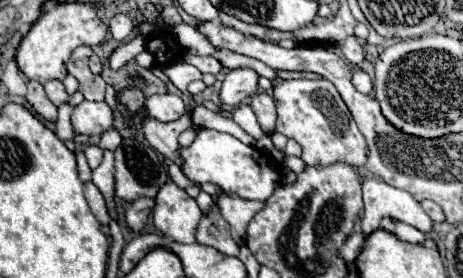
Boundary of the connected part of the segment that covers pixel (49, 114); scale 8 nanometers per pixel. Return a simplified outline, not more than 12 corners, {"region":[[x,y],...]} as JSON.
{"region":[[39,82],[27,84],[27,102],[47,122],[57,120],[57,108]]}

